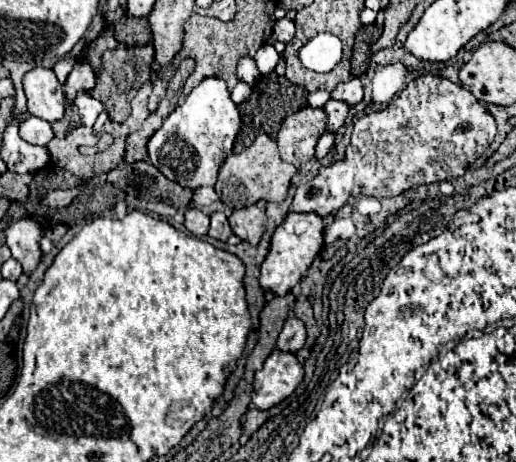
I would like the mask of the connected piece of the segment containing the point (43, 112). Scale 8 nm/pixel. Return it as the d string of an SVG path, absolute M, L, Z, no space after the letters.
M36 67L24 75L24 91L28 97L28 113L54 123L64 115L62 83L52 69Z

